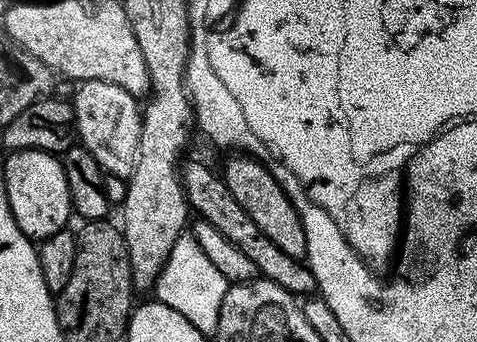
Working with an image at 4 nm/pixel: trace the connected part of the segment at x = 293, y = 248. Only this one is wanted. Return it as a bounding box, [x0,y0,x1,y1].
[222,156,307,259]

